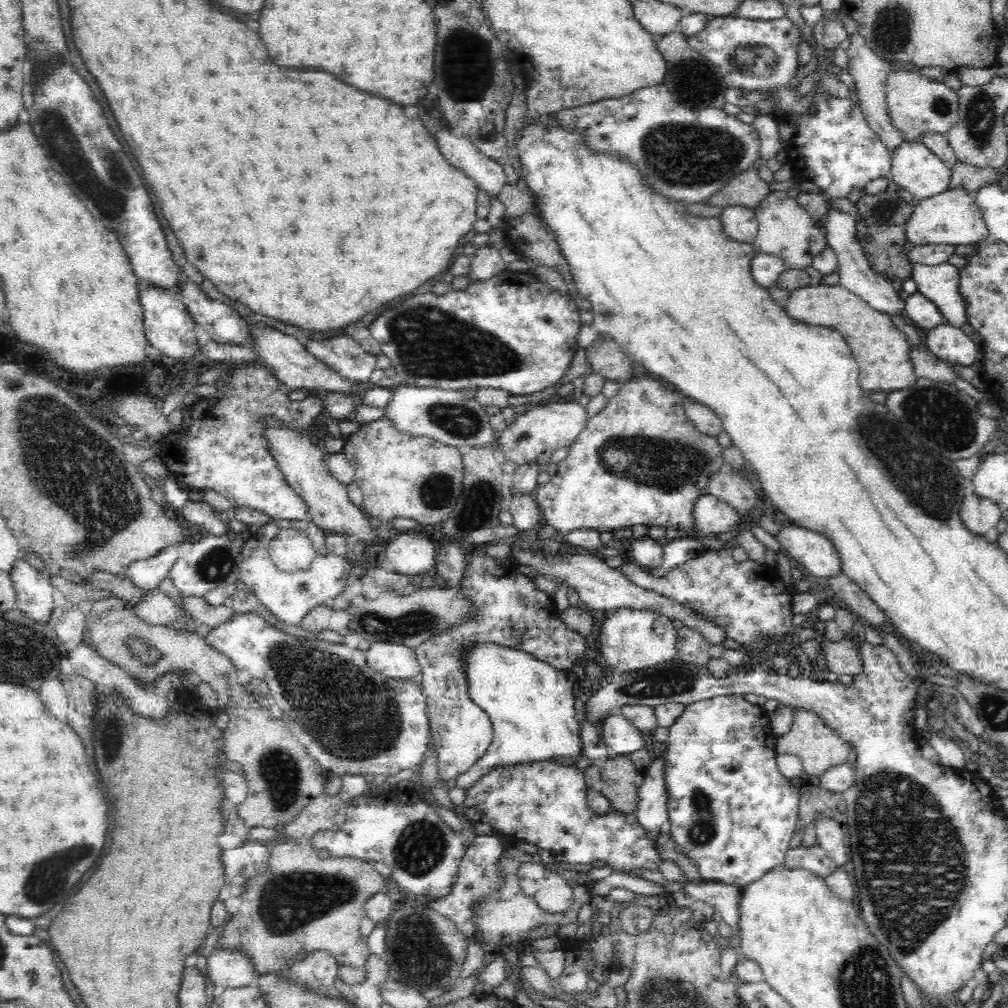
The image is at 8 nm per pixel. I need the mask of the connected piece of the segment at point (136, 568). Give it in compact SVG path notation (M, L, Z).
M168 546L160 553L144 560L132 561L125 575L138 590L149 591L159 586L168 577L169 570L178 558L181 546Z

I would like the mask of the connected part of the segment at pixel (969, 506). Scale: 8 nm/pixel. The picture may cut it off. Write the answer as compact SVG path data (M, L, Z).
M979 494L964 497L961 518L972 533L985 535L1001 520L1003 512L998 504Z

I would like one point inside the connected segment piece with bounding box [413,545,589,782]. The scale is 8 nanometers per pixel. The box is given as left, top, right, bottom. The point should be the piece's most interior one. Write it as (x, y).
(506, 609)

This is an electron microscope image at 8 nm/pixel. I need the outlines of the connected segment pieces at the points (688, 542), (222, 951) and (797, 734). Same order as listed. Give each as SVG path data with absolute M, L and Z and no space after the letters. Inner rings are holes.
M680 535L664 546L663 563L654 570L651 570L652 576L654 578L662 578L672 568L676 568L676 566L688 562L688 560L698 558L706 550L701 540L696 540L696 538L690 538L690 536L686 535L682 538L682 535Z
M217 945L207 957L207 965L207 975L216 987L241 988L259 978L252 955L244 949Z
M796 709L790 730L780 736L776 742L776 754L795 754L802 759L804 775L811 782L814 782L831 766L846 762L852 748L852 743L842 737L836 729L828 726L824 717L815 710L806 709Z

